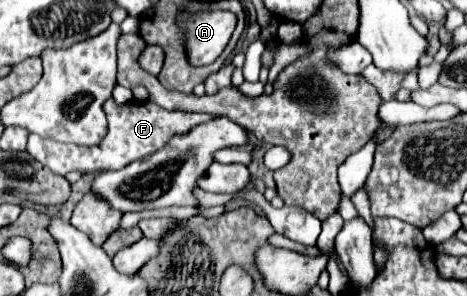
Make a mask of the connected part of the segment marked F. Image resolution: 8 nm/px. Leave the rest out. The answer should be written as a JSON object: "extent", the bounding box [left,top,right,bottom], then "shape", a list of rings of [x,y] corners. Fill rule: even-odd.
{"extent":[27,98,213,176],"shape":[[[109,98],[103,105],[108,121],[107,136],[97,146],[75,146],[75,144],[61,144],[55,140],[41,138],[37,134],[29,134],[27,152],[39,160],[43,166],[47,166],[51,172],[65,176],[67,172],[79,170],[81,174],[101,172],[101,170],[119,170],[131,164],[133,160],[139,160],[147,154],[153,154],[155,150],[163,148],[173,136],[189,132],[189,128],[195,128],[197,124],[203,124],[205,120],[213,120],[213,114],[195,114],[195,112],[181,112],[181,110],[165,110],[153,102],[129,102],[129,104],[115,104],[113,98]]]}

